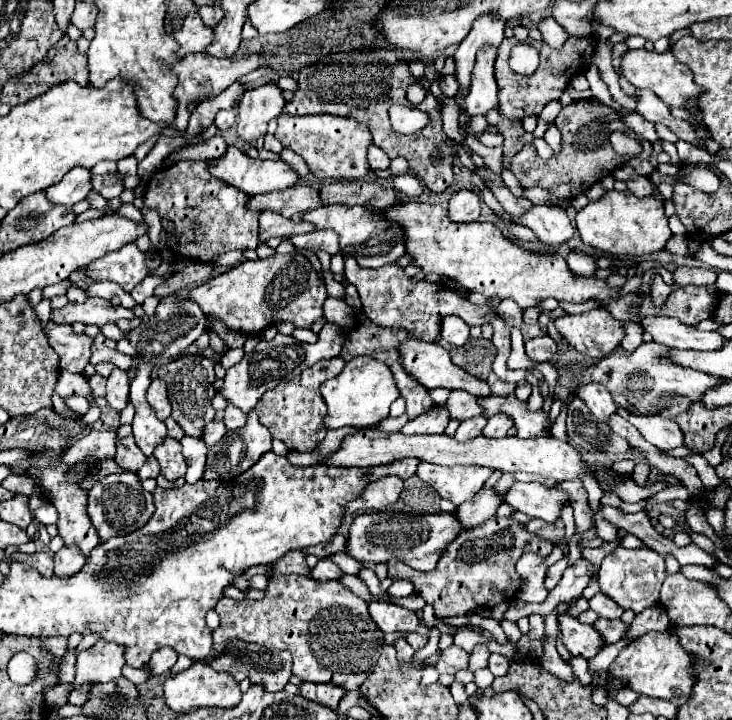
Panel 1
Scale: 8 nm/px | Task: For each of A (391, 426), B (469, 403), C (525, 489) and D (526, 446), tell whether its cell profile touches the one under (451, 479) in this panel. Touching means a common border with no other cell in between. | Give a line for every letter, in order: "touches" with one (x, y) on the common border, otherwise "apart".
A: apart
B: apart
C: apart
D: touches (456, 464)

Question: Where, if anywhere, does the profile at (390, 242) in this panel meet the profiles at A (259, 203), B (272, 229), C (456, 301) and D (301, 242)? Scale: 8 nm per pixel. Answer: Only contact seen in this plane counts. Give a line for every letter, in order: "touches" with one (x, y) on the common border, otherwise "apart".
A: touches (312, 210)
B: touches (310, 222)
C: touches (366, 266)
D: touches (336, 233)

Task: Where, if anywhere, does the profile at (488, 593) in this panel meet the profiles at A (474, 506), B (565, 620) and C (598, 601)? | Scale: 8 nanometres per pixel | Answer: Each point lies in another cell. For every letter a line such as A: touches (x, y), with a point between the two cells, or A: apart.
A: touches (481, 523)
B: apart
C: apart

